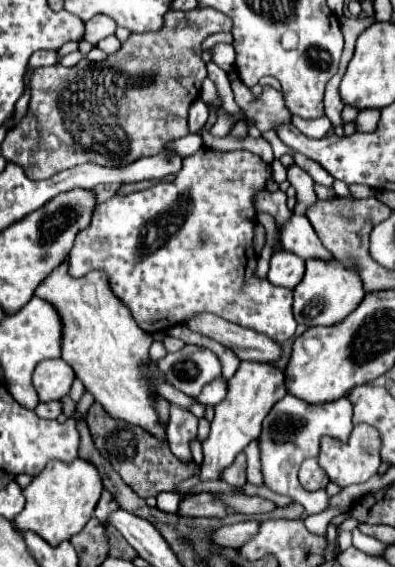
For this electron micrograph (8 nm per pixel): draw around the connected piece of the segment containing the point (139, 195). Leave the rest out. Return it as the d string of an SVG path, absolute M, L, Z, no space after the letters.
M187 134L185 138L167 144L167 150L175 150L183 158L189 156L183 160L183 170L173 182L161 182L147 190L115 196L99 204L93 212L91 226L81 230L75 238L75 246L69 252L67 272L77 278L93 270L105 272L113 294L125 302L139 328L147 334L169 330L197 314L209 312L267 334L275 342L283 344L297 328L291 312L293 290L273 286L267 278L257 278L253 250L253 196L265 186L267 178L271 178L271 166L247 150L219 152L201 146L203 142L199 134Z

